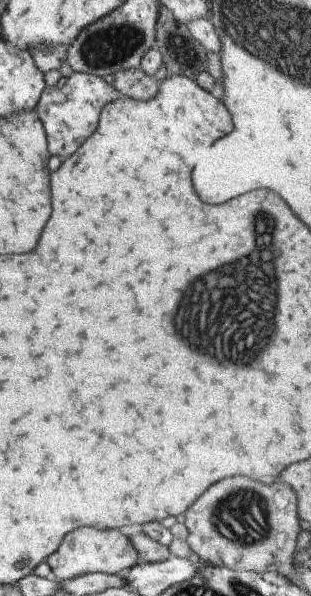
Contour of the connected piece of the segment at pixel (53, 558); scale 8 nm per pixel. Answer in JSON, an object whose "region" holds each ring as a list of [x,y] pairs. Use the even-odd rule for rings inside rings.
{"region":[[[92,527],[78,528],[70,531],[60,543],[60,546],[46,557],[51,570],[58,580],[74,578],[86,573],[106,573],[118,575],[119,572],[133,567],[139,562],[139,556],[130,539],[118,529],[100,530]]]}

